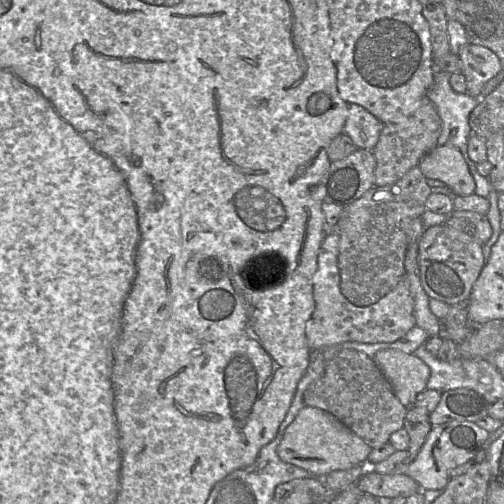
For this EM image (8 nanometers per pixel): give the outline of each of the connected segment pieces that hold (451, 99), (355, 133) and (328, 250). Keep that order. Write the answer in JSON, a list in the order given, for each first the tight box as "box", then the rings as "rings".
[{"box":[427,69,493,198],"rings":[[[436,69],[434,73],[434,82],[427,92],[427,97],[435,105],[438,115],[442,122],[442,131],[438,138],[437,146],[454,146],[458,148],[468,165],[470,173],[475,180],[475,194],[487,198],[490,191],[493,190],[493,185],[488,177],[482,176],[476,168],[476,164],[470,159],[468,155],[468,139],[472,134],[469,125],[469,116],[474,108],[479,103],[480,98],[475,98],[468,93],[457,93],[450,85],[450,73]]]},{"box":[343,104,383,151],"rings":[[[358,104],[348,105],[348,116],[343,133],[348,135],[358,149],[372,151],[376,146],[383,123]]]},{"box":[305,230,416,350],"rings":[[[327,230],[317,256],[317,270],[313,277],[314,310],[305,328],[310,349],[317,350],[344,342],[373,344],[401,339],[416,325],[414,300],[406,274],[396,287],[378,302],[369,306],[356,306],[340,289],[339,242],[339,235],[333,230]]]}]

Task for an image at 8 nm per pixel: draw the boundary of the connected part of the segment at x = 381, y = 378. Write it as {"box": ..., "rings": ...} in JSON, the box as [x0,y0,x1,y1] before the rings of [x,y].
{"box":[303,349,408,449],"rings":[[[342,349],[333,360],[326,364],[322,376],[305,390],[303,401],[307,406],[320,408],[335,416],[372,449],[387,443],[392,433],[404,427],[408,409],[395,396],[391,384],[375,361],[365,353],[353,349]]]}

